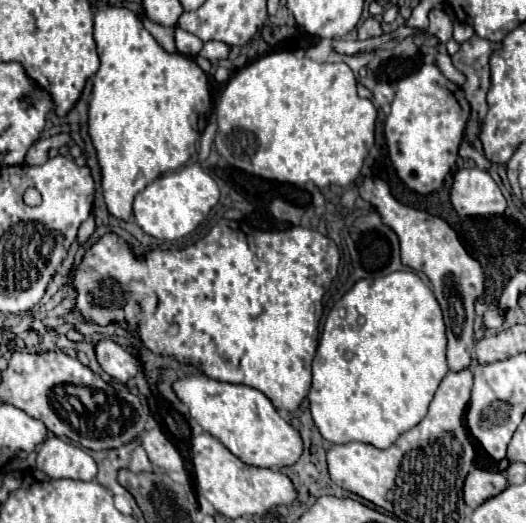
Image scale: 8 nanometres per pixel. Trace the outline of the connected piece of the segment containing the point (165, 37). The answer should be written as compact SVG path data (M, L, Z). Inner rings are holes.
M142 17L142 23L144 27L150 31L150 35L166 49L166 51L176 51L174 47L174 27L162 27L162 25L156 25L152 23L148 17Z

